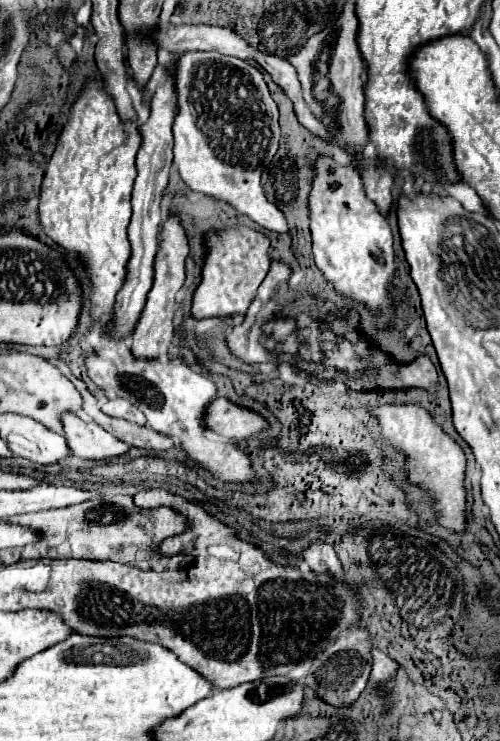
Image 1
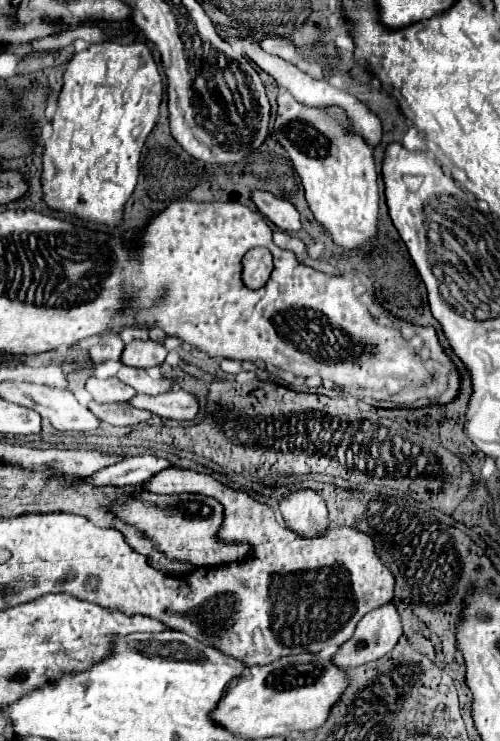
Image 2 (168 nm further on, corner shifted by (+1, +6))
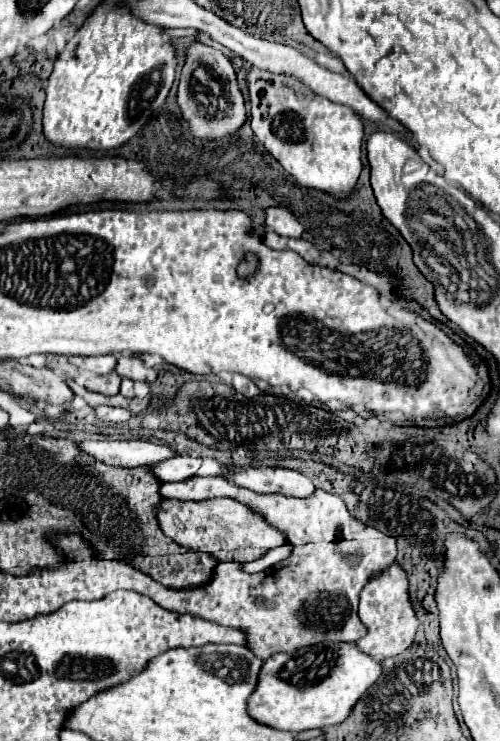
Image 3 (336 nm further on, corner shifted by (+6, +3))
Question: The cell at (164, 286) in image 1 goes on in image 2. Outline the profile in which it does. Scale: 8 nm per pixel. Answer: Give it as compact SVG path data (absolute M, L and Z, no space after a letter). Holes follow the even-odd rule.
M135 338L125 346L121 362L133 368L151 368L157 364L163 364L165 356L167 356L167 350L161 342Z

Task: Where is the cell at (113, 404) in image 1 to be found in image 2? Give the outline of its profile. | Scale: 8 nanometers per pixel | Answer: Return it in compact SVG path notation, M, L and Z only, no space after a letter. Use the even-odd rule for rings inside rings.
M91 376L87 380L85 388L87 388L87 392L91 392L95 402L99 402L99 404L129 404L131 398L137 394L131 386L123 384L117 378L99 380L99 378Z

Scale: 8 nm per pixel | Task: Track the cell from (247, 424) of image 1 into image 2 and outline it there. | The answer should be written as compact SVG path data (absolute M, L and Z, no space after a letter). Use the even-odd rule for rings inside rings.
M173 390L159 396L137 394L135 400L131 400L131 406L171 420L193 420L199 414L199 398L185 390Z

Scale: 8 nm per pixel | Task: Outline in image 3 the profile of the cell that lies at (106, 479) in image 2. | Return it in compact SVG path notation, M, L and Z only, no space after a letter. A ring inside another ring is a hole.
M176 455L174 459L168 459L166 463L152 465L152 473L158 475L158 479L166 481L184 481L196 475L198 467L202 465L200 457L190 457L190 455Z

